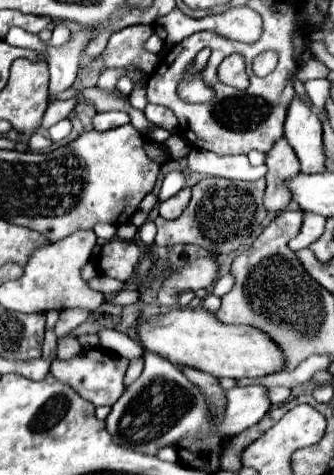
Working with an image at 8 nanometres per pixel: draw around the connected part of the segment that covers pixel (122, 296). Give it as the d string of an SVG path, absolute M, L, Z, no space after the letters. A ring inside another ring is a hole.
M118 291L118 293L112 295L110 303L112 305L130 305L130 303L138 301L138 297L140 297L138 291Z

